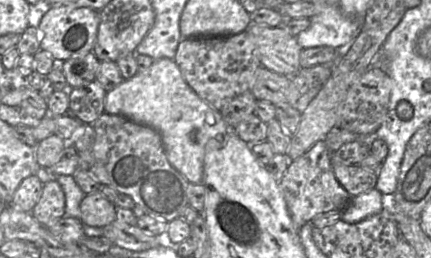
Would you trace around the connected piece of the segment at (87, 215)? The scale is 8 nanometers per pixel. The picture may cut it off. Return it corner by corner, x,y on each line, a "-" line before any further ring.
100,192
88,194
80,204
80,220
84,225
104,228
115,221
117,208

